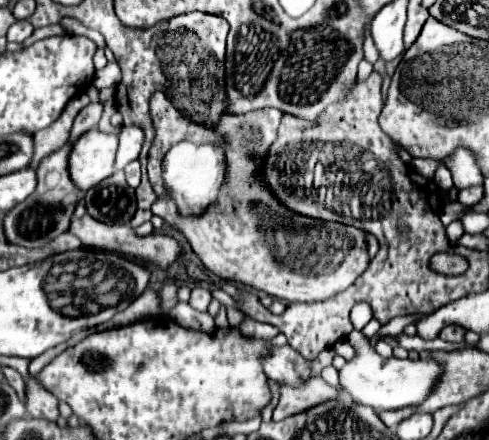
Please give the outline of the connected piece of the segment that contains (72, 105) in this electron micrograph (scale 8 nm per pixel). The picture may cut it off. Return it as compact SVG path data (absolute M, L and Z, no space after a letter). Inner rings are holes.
M86 93L70 99L70 103L66 105L66 109L62 111L62 115L58 117L56 123L52 123L50 127L46 127L46 129L42 129L42 131L32 135L34 137L34 155L32 155L32 161L30 161L32 169L36 169L44 157L48 157L50 153L58 151L70 139L74 117L88 103L90 103L90 99L88 99Z

